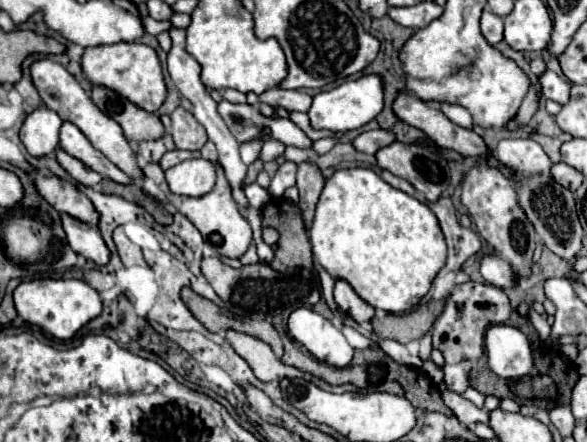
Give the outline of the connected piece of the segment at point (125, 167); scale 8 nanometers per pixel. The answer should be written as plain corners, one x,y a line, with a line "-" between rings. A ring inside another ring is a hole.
43,58
43,60
33,62
29,70
31,70
33,86
37,88
41,100
45,102
47,108
57,112
61,120
73,122
87,136
87,140
93,144
93,148
97,148
101,154
105,154
115,166
119,166
131,178
141,178
143,176
141,168
137,164
137,154
131,148
131,144
127,142
127,138
123,136
121,126
115,120
111,120
109,116
105,116
101,110
97,110
97,106
91,102
91,98
85,94
85,90
79,86
79,82
59,62

